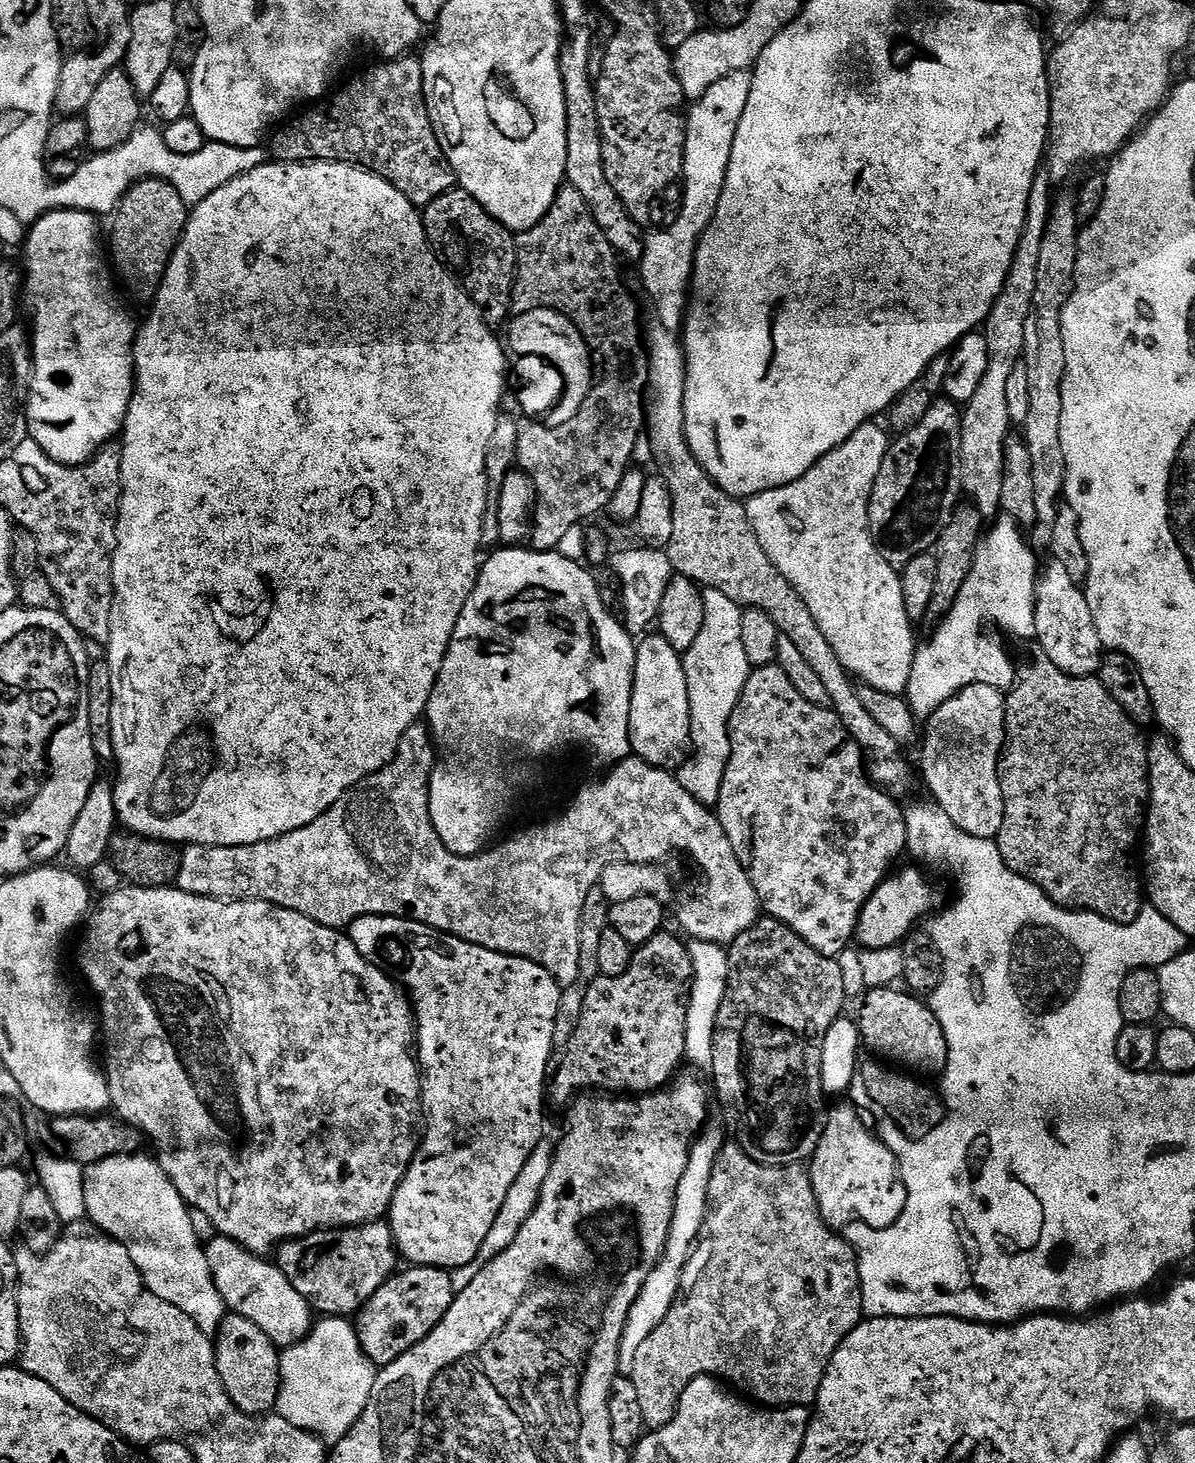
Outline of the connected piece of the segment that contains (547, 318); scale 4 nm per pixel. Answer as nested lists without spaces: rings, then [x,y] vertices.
[[[539,308],[519,313],[509,326],[508,339],[506,339],[508,348],[516,348],[520,354],[542,354],[548,358],[556,358],[558,366],[566,372],[568,392],[558,407],[550,410],[545,416],[544,422],[549,428],[570,422],[570,419],[576,417],[578,410],[585,404],[596,381],[594,362],[586,362],[586,359],[592,356],[587,337],[578,330],[576,324],[568,316],[552,308]]]

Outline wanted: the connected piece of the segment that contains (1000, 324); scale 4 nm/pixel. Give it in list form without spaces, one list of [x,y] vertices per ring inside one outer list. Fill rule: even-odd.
[[[1047,171],[1037,172],[1030,190],[1030,202],[1026,210],[1024,233],[1018,242],[1010,274],[1004,283],[1004,292],[998,294],[988,319],[982,325],[982,334],[988,347],[986,375],[978,385],[974,398],[962,408],[962,474],[967,499],[976,505],[985,518],[992,518],[1001,511],[1002,482],[1004,481],[1004,451],[1014,425],[1006,403],[1006,385],[1014,366],[1022,363],[1026,342],[1026,318],[1034,302],[1034,285],[1038,282],[1038,257],[1042,254],[1042,238],[1048,228],[1048,217],[1054,203],[1054,181]]]

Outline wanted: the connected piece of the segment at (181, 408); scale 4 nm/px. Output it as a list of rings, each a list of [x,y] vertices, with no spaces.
[[[310,160],[310,161],[308,161],[308,163],[307,163],[307,164],[290,164],[290,163],[287,163],[287,162],[265,162],[265,163],[264,163],[264,164],[263,164],[263,165],[262,165],[262,166],[258,166],[258,167],[257,167],[257,168],[255,168],[255,169],[254,169],[254,170],[250,170],[250,171],[249,171],[249,172],[247,172],[247,173],[246,173],[246,174],[242,174],[242,175],[241,175],[241,176],[239,176],[239,177],[238,177],[238,178],[234,178],[234,179],[233,179],[233,180],[231,180],[231,181],[230,181],[230,182],[226,182],[226,186],[218,186],[218,190],[214,190],[214,194],[210,194],[210,195],[209,195],[209,196],[208,196],[208,197],[206,197],[206,199],[205,199],[205,200],[204,200],[204,201],[202,201],[202,202],[201,202],[201,203],[200,203],[200,204],[197,204],[197,205],[195,205],[195,207],[193,207],[193,208],[192,208],[192,209],[191,209],[191,212],[190,212],[190,215],[189,215],[189,218],[188,218],[188,224],[187,224],[187,225],[186,225],[186,226],[185,226],[185,228],[184,228],[184,233],[183,233],[183,236],[182,236],[182,237],[181,237],[181,238],[180,238],[180,242],[179,242],[179,244],[178,244],[178,245],[177,245],[177,247],[176,247],[176,250],[175,250],[175,252],[174,252],[174,253],[173,253],[173,255],[172,255],[172,260],[171,260],[171,261],[170,261],[170,262],[169,262],[169,266],[168,266],[168,269],[167,269],[167,270],[166,270],[166,272],[165,272],[165,276],[164,276],[164,280],[163,280],[163,281],[162,281],[162,282],[161,282],[161,284],[160,284],[160,289],[159,289],[159,290],[158,290],[158,292],[157,292],[157,294],[156,294],[156,298],[155,298],[155,300],[153,300],[153,301],[152,301],[152,302],[151,302],[151,304],[150,304],[150,309],[152,309],[152,313],[150,313],[150,314],[149,314],[149,316],[148,316],[148,321],[146,321],[146,322],[145,322],[145,324],[143,324],[143,323],[141,323],[141,324],[140,324],[140,325],[139,325],[139,328],[138,328],[138,331],[137,331],[137,334],[136,334],[136,347],[135,347],[135,349],[134,349],[134,355],[135,355],[135,357],[136,357],[136,388],[135,388],[135,389],[134,389],[134,390],[133,390],[133,391],[132,391],[132,401],[131,401],[131,402],[130,402],[130,406],[129,406],[129,407],[128,407],[128,413],[127,413],[127,414],[126,414],[126,418],[125,418],[125,419],[124,419],[124,426],[123,426],[123,429],[122,429],[122,447],[121,447],[121,449],[120,449],[120,453],[121,453],[121,454],[122,454],[122,462],[121,462],[121,463],[120,463],[120,509],[119,509],[119,510],[118,510],[118,518],[117,518],[117,519],[116,519],[116,549],[115,549],[115,550],[114,550],[114,558],[113,558],[113,559],[112,559],[112,581],[113,581],[113,582],[114,582],[114,594],[115,594],[115,595],[116,595],[116,597],[115,597],[115,598],[113,598],[113,600],[112,600],[112,629],[111,629],[111,630],[110,630],[110,634],[109,634],[109,635],[108,635],[108,638],[107,638],[107,641],[106,641],[106,645],[107,645],[107,661],[108,661],[108,665],[109,665],[109,666],[110,666],[110,674],[111,674],[111,675],[112,675],[112,681],[113,681],[113,682],[114,682],[114,698],[113,698],[113,699],[112,699],[112,709],[111,709],[111,710],[110,710],[110,730],[111,730],[111,731],[112,731],[112,737],[113,737],[113,738],[114,738],[114,754],[115,754],[115,755],[116,755],[116,758],[115,758],[115,761],[114,761],[114,767],[116,767],[116,768],[117,768],[117,770],[118,770],[118,771],[120,771],[120,781],[119,781],[119,780],[118,780],[118,779],[117,779],[117,780],[116,780],[116,781],[115,781],[115,784],[114,784],[114,787],[115,787],[115,789],[116,789],[116,793],[115,793],[115,794],[114,794],[114,802],[115,802],[115,803],[116,803],[116,818],[117,818],[117,821],[119,821],[119,823],[120,823],[120,824],[121,824],[121,825],[123,825],[123,827],[124,827],[124,828],[125,828],[125,829],[127,829],[127,831],[129,831],[129,832],[134,832],[134,833],[136,833],[136,835],[138,835],[138,836],[145,836],[145,837],[146,837],[146,838],[150,838],[150,839],[151,839],[151,840],[165,840],[165,842],[167,842],[167,843],[168,843],[168,844],[175,844],[175,845],[177,845],[177,846],[187,846],[187,845],[189,845],[189,844],[209,844],[209,845],[210,845],[210,846],[250,846],[250,845],[251,845],[251,844],[257,844],[257,843],[258,843],[258,842],[262,842],[262,841],[263,841],[263,840],[273,840],[273,839],[274,839],[274,838],[278,838],[278,837],[279,837],[279,836],[281,836],[281,835],[282,835],[282,834],[290,834],[290,833],[291,833],[291,832],[293,832],[293,831],[294,831],[294,830],[302,830],[302,826],[310,826],[310,822],[314,822],[314,818],[318,818],[318,817],[319,817],[319,816],[321,816],[321,815],[322,815],[322,814],[326,814],[326,810],[330,810],[330,806],[334,806],[334,802],[338,802],[338,798],[342,798],[342,794],[346,794],[346,793],[347,793],[347,792],[348,792],[348,791],[349,791],[349,790],[350,790],[350,789],[351,789],[351,788],[353,788],[353,787],[354,787],[354,786],[358,786],[358,782],[362,782],[362,781],[363,781],[363,780],[364,780],[364,779],[365,779],[365,778],[366,778],[366,777],[368,777],[368,776],[372,776],[372,775],[373,775],[373,774],[375,774],[375,773],[376,773],[376,772],[377,772],[377,771],[378,771],[378,770],[382,770],[382,769],[383,769],[383,768],[384,768],[384,767],[385,767],[385,766],[386,766],[386,765],[387,765],[387,764],[389,764],[389,762],[391,762],[391,761],[392,761],[392,759],[393,759],[393,758],[394,758],[394,754],[395,754],[395,753],[396,753],[396,751],[397,751],[397,750],[398,750],[398,746],[399,746],[399,745],[400,745],[400,743],[401,743],[401,742],[402,742],[402,734],[406,734],[406,730],[410,730],[410,726],[414,726],[414,725],[415,725],[415,724],[417,724],[417,723],[418,723],[418,721],[419,721],[419,720],[420,720],[420,719],[421,719],[421,717],[423,717],[423,716],[424,716],[424,715],[425,715],[425,713],[427,713],[427,711],[428,711],[428,703],[429,703],[429,702],[430,702],[430,694],[431,694],[431,693],[432,693],[432,691],[433,691],[433,690],[434,690],[434,682],[435,682],[435,681],[436,681],[436,679],[437,679],[437,678],[438,678],[438,674],[439,674],[439,673],[440,673],[440,671],[441,671],[441,670],[442,670],[442,662],[443,662],[443,661],[444,661],[444,659],[445,659],[445,658],[446,658],[446,650],[447,650],[447,649],[448,649],[448,647],[449,647],[449,646],[450,646],[450,642],[451,642],[451,641],[452,641],[452,635],[453,635],[453,634],[454,634],[454,626],[455,626],[455,625],[456,625],[456,623],[457,623],[457,622],[458,622],[458,618],[459,618],[459,617],[460,617],[460,615],[461,615],[461,614],[462,614],[462,610],[463,610],[463,609],[464,609],[464,607],[465,607],[465,606],[466,606],[466,602],[467,602],[467,601],[468,601],[468,599],[469,599],[469,598],[470,598],[470,594],[471,594],[471,593],[472,593],[472,591],[473,591],[473,590],[474,590],[474,586],[475,586],[475,585],[476,585],[476,578],[477,578],[477,575],[478,575],[478,569],[479,569],[479,568],[480,568],[480,567],[481,567],[481,564],[482,564],[482,555],[481,555],[481,556],[480,556],[480,543],[482,543],[482,542],[483,542],[483,540],[484,540],[484,519],[486,519],[486,518],[487,518],[487,516],[488,516],[488,519],[489,519],[489,516],[490,516],[490,508],[489,508],[489,512],[488,512],[488,491],[490,491],[490,485],[489,485],[489,482],[488,482],[488,451],[489,451],[489,450],[490,450],[490,442],[491,442],[491,438],[492,438],[492,437],[493,437],[493,435],[494,435],[494,428],[495,428],[495,427],[496,427],[496,426],[498,426],[498,422],[499,422],[499,421],[500,421],[500,417],[501,417],[501,415],[502,415],[502,409],[500,409],[500,403],[502,403],[502,402],[503,402],[503,400],[504,400],[504,379],[506,379],[506,378],[507,378],[507,376],[508,376],[508,366],[509,366],[509,370],[510,370],[510,360],[509,360],[509,357],[508,357],[508,356],[507,356],[507,355],[506,355],[506,348],[505,348],[505,345],[504,345],[504,344],[503,344],[503,343],[501,343],[501,341],[500,341],[500,344],[501,344],[501,345],[500,345],[500,344],[499,344],[499,342],[498,342],[498,341],[496,341],[496,335],[497,335],[497,333],[496,333],[496,332],[495,332],[495,331],[493,331],[493,329],[491,329],[491,328],[489,328],[489,327],[488,327],[488,323],[486,323],[486,321],[484,321],[484,314],[483,314],[483,312],[481,312],[481,310],[480,310],[480,308],[479,308],[479,307],[478,307],[478,305],[477,305],[477,304],[475,304],[475,303],[474,303],[474,301],[473,301],[473,300],[472,300],[472,299],[471,299],[471,298],[469,298],[469,296],[468,296],[468,294],[467,294],[467,292],[465,292],[465,290],[464,290],[464,285],[463,285],[463,284],[461,284],[461,283],[460,283],[460,281],[459,281],[459,279],[457,279],[457,277],[456,277],[456,276],[455,276],[455,275],[453,275],[453,273],[452,273],[452,272],[451,272],[451,271],[449,271],[449,269],[448,269],[448,268],[447,268],[447,267],[445,267],[445,265],[444,265],[444,264],[443,264],[443,263],[442,263],[442,261],[441,261],[441,259],[440,259],[440,257],[439,257],[439,256],[437,256],[437,255],[436,255],[436,253],[435,253],[435,252],[433,252],[433,250],[432,250],[432,245],[431,245],[431,244],[429,244],[429,242],[428,242],[428,235],[427,235],[427,234],[426,234],[426,233],[424,233],[424,221],[423,221],[423,219],[422,219],[422,216],[421,216],[421,213],[420,213],[420,212],[419,212],[419,211],[418,211],[418,208],[417,208],[417,205],[415,205],[415,204],[411,204],[411,203],[410,203],[410,201],[408,201],[408,199],[407,199],[407,198],[406,198],[406,197],[404,197],[404,195],[403,195],[403,194],[401,194],[401,193],[400,193],[400,191],[398,191],[398,190],[397,190],[397,188],[395,188],[395,186],[393,186],[393,184],[391,184],[391,183],[390,183],[390,182],[386,182],[386,178],[382,178],[382,177],[381,177],[381,176],[379,176],[379,175],[378,175],[378,174],[374,174],[374,173],[373,173],[373,172],[370,172],[370,171],[368,171],[368,169],[367,169],[367,168],[362,168],[362,167],[360,167],[360,165],[359,165],[359,164],[339,164],[339,163],[338,163],[338,162],[337,162],[337,161],[336,161],[336,160]]]

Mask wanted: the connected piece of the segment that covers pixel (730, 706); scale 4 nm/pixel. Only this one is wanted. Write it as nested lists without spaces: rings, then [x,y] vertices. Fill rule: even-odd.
[[[713,588],[703,589],[704,609],[706,618],[702,622],[702,631],[690,646],[688,652],[683,653],[686,686],[690,694],[690,718],[692,719],[692,750],[688,761],[678,769],[680,785],[692,795],[700,804],[715,806],[720,797],[720,787],[726,774],[726,766],[730,762],[732,747],[730,746],[730,718],[740,701],[742,690],[748,681],[750,665],[742,647],[742,609],[726,594]]]

